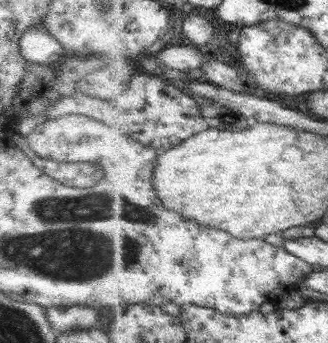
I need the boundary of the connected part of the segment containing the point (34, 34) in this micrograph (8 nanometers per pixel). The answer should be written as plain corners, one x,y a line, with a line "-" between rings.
38,23
22,32
18,40
19,54
32,64
55,65
62,57
60,44

